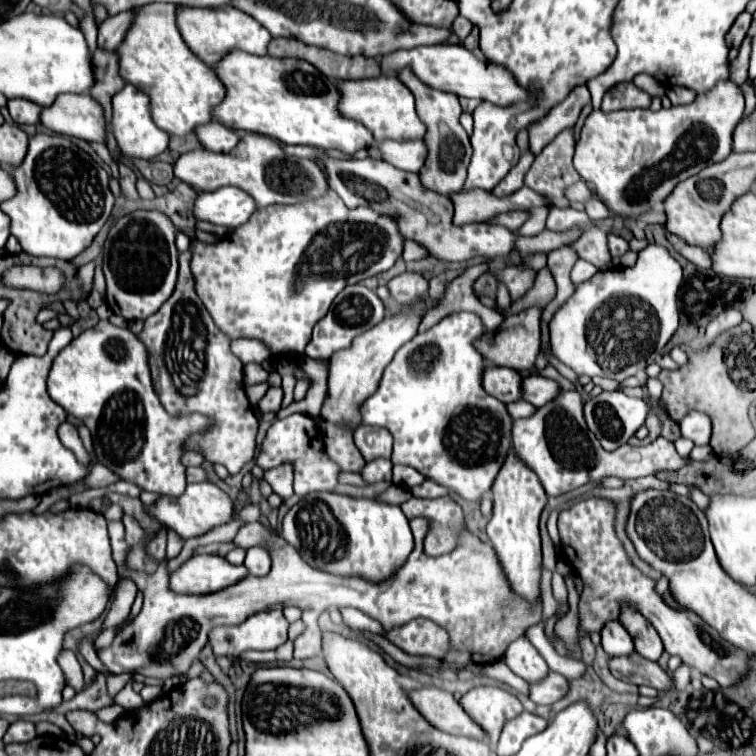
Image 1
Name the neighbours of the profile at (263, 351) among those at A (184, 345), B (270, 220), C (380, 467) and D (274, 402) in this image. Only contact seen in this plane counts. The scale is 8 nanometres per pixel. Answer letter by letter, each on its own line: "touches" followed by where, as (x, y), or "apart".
A: touches (235, 353)
B: touches (258, 339)
C: apart
D: apart

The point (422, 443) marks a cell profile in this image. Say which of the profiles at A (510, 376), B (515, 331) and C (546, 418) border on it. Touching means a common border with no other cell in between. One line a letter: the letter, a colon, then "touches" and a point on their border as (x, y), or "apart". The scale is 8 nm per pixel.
A: touches (486, 389)
B: touches (479, 349)
C: touches (512, 435)

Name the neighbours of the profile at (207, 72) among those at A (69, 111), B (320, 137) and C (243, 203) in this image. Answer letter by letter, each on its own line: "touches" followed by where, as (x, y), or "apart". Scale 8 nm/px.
A: apart
B: touches (225, 91)
C: apart

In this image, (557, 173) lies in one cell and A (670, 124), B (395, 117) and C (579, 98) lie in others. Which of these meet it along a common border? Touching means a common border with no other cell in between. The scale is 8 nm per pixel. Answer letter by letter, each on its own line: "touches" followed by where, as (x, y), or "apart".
A: touches (572, 162)
B: apart
C: touches (553, 139)

